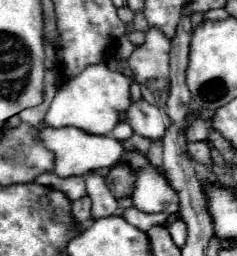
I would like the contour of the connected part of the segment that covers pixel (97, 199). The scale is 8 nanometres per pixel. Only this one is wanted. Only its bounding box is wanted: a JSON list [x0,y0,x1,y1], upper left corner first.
[84,171,118,219]

